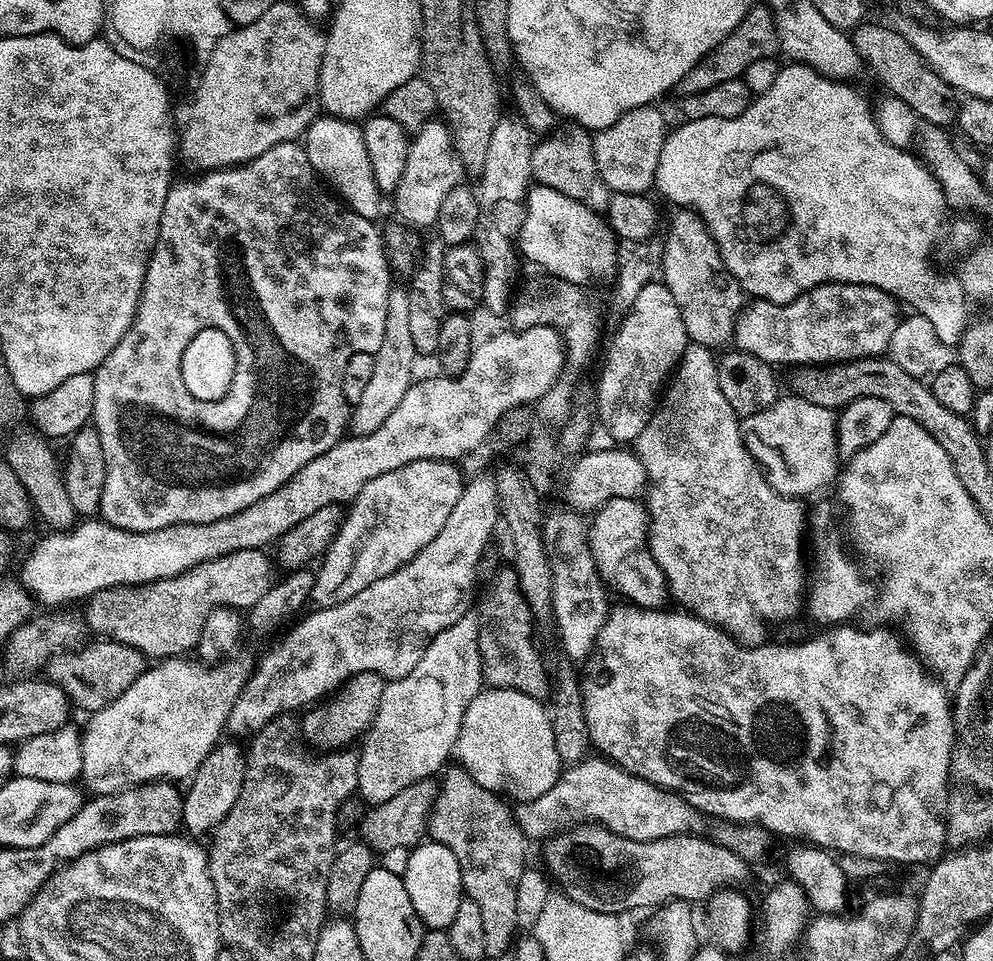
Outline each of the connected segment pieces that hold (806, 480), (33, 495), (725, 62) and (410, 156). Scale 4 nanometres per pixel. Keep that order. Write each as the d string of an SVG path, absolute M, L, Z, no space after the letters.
M784 394L777 397L775 403L758 414L745 417L741 421L741 435L750 437L753 435L753 442L749 443L747 452L760 465L767 478L767 482L773 489L780 486L776 492L792 499L805 498L826 484L837 479L840 470L840 455L837 442L837 420L814 420L814 412L802 410L802 408L812 408L813 403L802 399L795 394Z
M28 428L9 438L2 456L22 482L37 517L40 516L51 531L69 531L78 517L66 494L60 462L59 459L57 462L51 446L53 445L42 434Z
M760 2L738 22L738 26L718 46L714 46L680 80L679 91L684 96L698 94L700 91L713 91L719 84L739 80L751 64L759 62L763 56L777 55L780 39L776 33L776 23L767 3Z
M440 118L427 120L421 128L415 129L408 142L406 170L402 170L402 182L398 182L394 193L397 218L408 228L431 229L438 218L442 198L446 198L450 190L461 187L460 176L464 175L447 123Z

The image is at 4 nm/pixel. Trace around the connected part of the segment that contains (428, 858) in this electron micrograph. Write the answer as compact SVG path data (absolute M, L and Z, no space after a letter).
M435 842L424 843L417 843L409 851L406 874L403 876L406 894L410 894L410 902L425 929L447 930L454 921L460 900L465 897L462 870L458 870L458 858L454 858L446 846Z

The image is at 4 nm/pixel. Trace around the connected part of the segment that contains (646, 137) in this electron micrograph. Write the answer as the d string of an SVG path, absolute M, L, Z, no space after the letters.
M656 106L635 108L618 118L610 126L599 129L592 136L594 162L597 177L612 192L647 193L655 185L658 158L662 154L664 138L670 131L670 124L664 121Z

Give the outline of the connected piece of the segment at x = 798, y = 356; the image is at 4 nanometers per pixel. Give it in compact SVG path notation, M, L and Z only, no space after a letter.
M815 291L806 292L788 304L771 304L757 299L748 303L752 304L744 304L735 318L731 343L739 351L754 354L773 366L828 366L836 361L847 362L887 353L891 334L898 323L897 317L884 316L880 308L868 312L868 304L864 304L864 308L844 308L844 304L836 304L836 300L824 304L823 295L817 295Z

